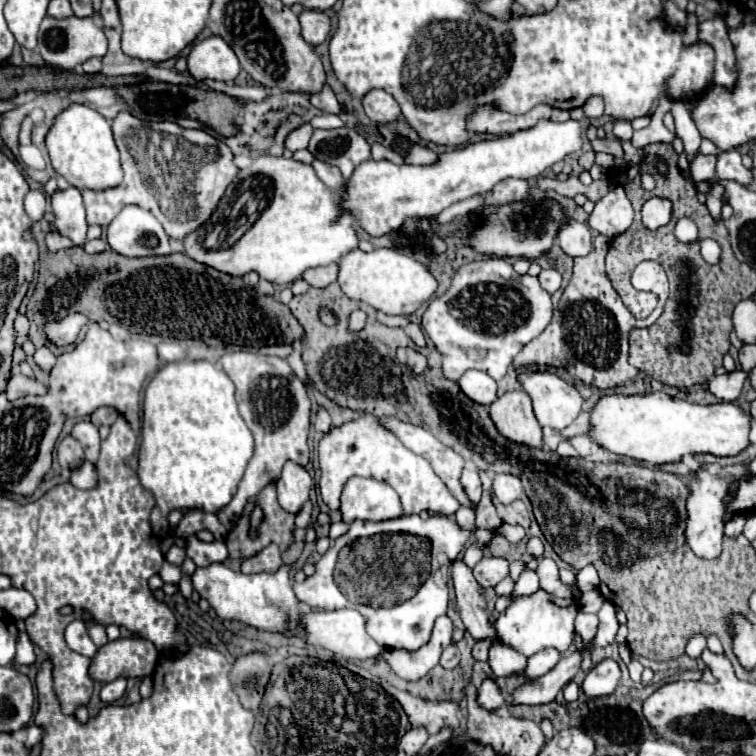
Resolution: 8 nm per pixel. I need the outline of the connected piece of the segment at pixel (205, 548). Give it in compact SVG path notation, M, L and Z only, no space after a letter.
M196 534L184 538L186 542L186 556L194 560L196 566L208 566L214 562L224 562L228 558L228 550L224 540L214 540L214 542L202 542Z

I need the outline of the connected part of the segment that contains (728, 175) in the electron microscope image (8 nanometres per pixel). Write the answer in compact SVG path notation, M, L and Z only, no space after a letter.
M738 150L720 152L720 158L716 162L716 174L720 180L736 180L742 186L748 186L752 182L752 170L742 166Z

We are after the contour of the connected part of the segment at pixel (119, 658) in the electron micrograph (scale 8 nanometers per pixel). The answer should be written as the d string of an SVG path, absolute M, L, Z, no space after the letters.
M118 638L98 648L90 662L88 674L102 684L116 678L150 676L158 662L158 650L144 638Z

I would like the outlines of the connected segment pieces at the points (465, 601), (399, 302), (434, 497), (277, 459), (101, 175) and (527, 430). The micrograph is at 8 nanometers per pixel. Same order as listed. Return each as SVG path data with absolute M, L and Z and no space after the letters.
M454 560L450 566L450 572L452 572L454 588L456 588L458 610L460 610L460 616L462 616L466 630L476 640L492 638L492 642L494 642L496 632L488 620L486 602L484 602L482 594L478 592L478 582L476 582L472 570L462 560Z
M356 248L344 254L340 260L338 282L348 298L370 304L372 308L392 316L408 316L416 312L438 290L438 280L424 264L390 248L376 248L372 252Z
M362 414L358 420L342 424L338 428L332 428L318 446L320 454L320 494L324 504L330 510L340 508L340 492L344 482L350 476L368 476L376 478L380 482L390 484L402 502L402 508L406 514L420 514L422 510L450 516L460 508L460 502L452 496L452 492L446 488L446 484L434 474L428 460L422 456L410 452L404 448L402 442L390 432L386 432L376 416Z
M228 352L220 358L220 366L236 386L238 408L254 436L254 456L248 462L238 492L232 502L218 512L220 522L232 526L240 518L248 498L256 496L268 482L280 478L280 470L286 460L294 460L300 466L308 464L308 430L312 402L308 398L304 382L292 372L290 364L284 358L250 352Z
M72 104L58 114L46 136L46 148L56 174L64 176L78 190L106 190L122 182L124 172L110 122L90 106Z
M522 390L506 392L492 402L490 418L504 438L528 448L542 448L542 428L532 414L532 400Z

